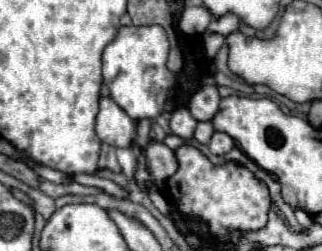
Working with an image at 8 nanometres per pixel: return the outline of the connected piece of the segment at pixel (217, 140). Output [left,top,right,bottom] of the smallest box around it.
[209,133,235,155]

